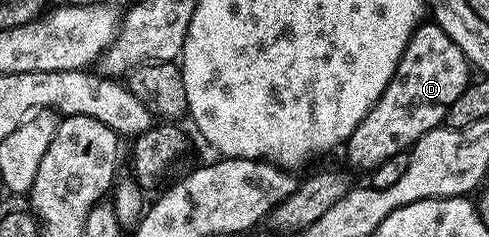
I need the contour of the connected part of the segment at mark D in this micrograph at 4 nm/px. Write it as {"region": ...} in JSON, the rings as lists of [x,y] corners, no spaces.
{"region":[[[424,22],[409,38],[397,70],[381,98],[346,140],[347,160],[352,169],[370,173],[393,154],[407,152],[425,134],[446,121],[449,108],[473,80],[473,67],[456,42],[434,22]]]}

